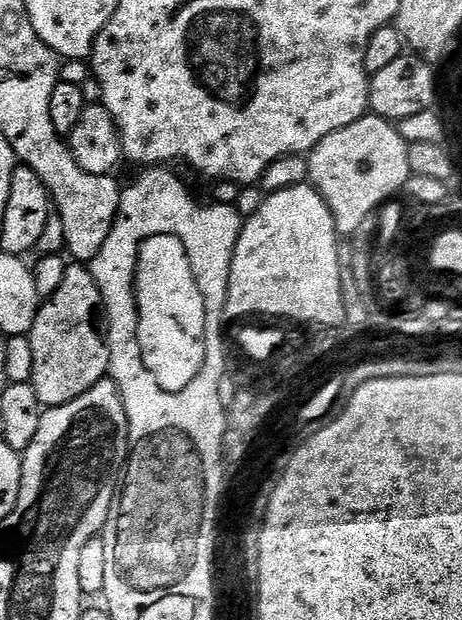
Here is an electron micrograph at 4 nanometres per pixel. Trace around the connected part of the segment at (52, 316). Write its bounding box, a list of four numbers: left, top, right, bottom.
[29,262,111,408]

